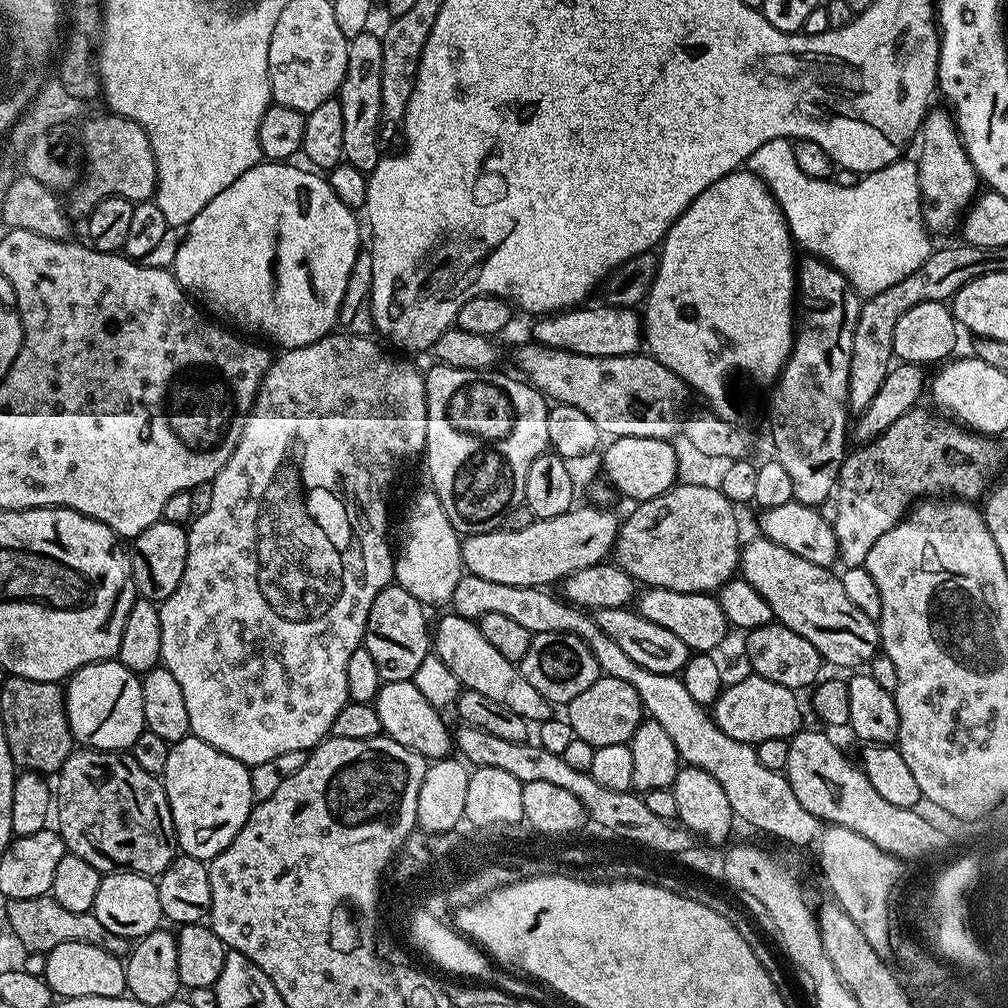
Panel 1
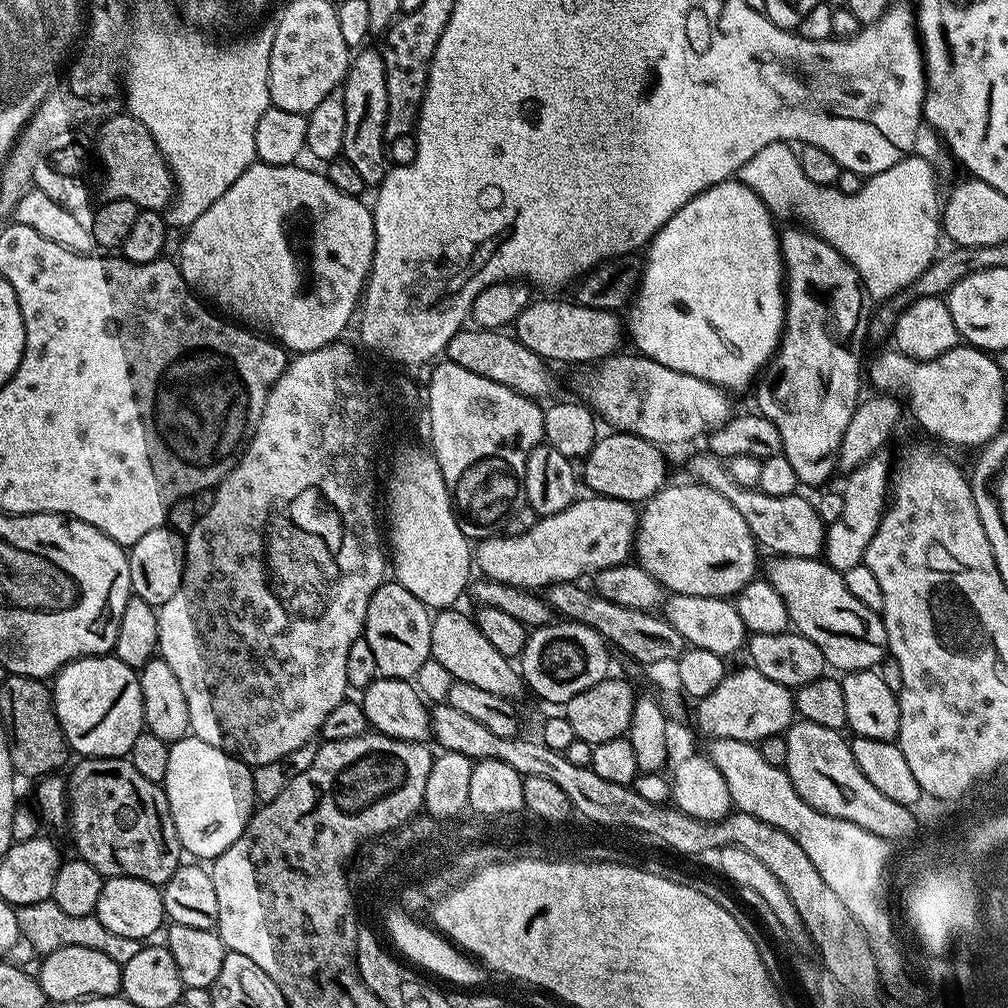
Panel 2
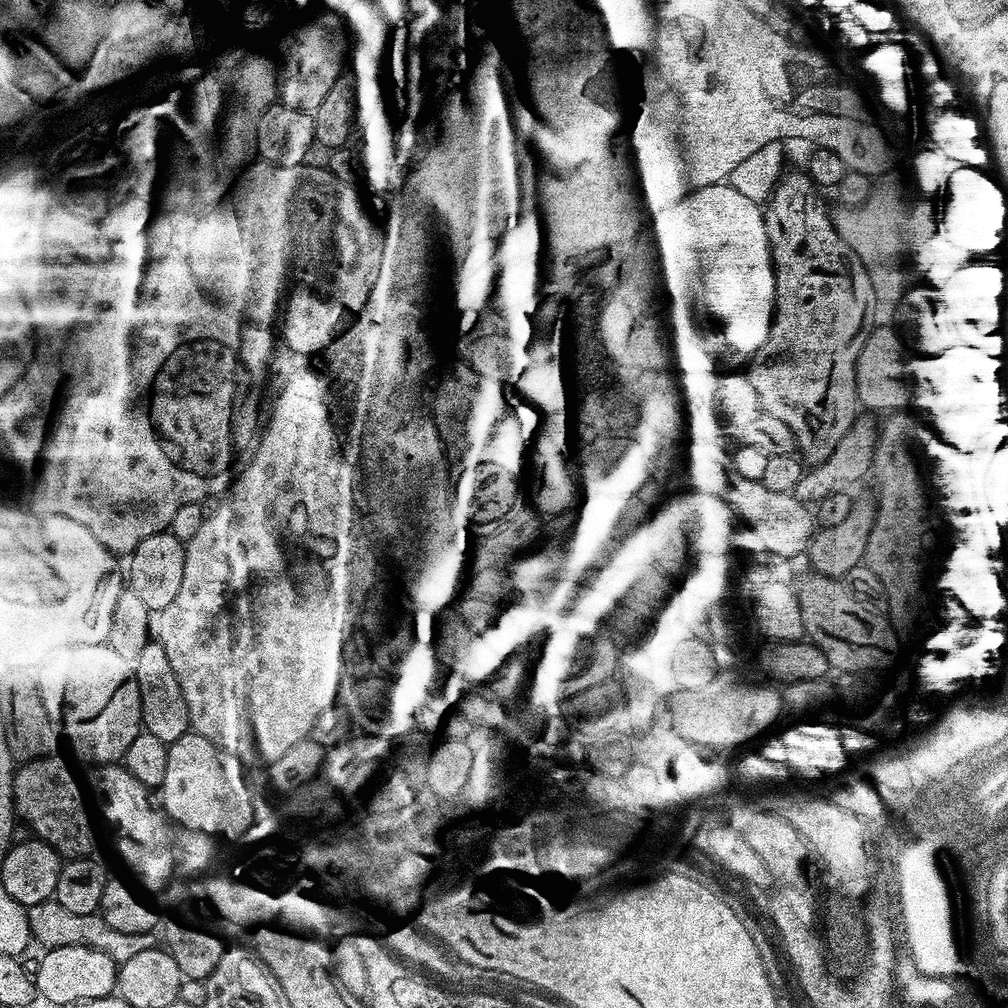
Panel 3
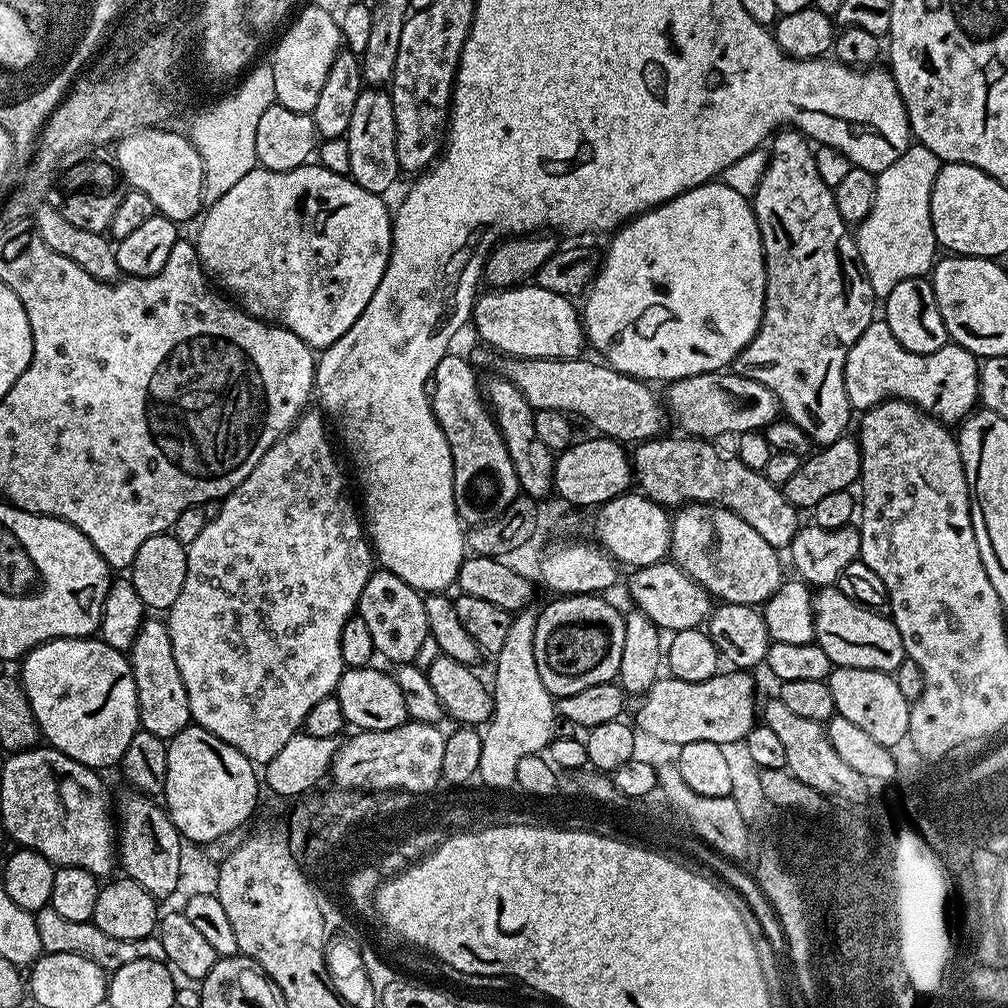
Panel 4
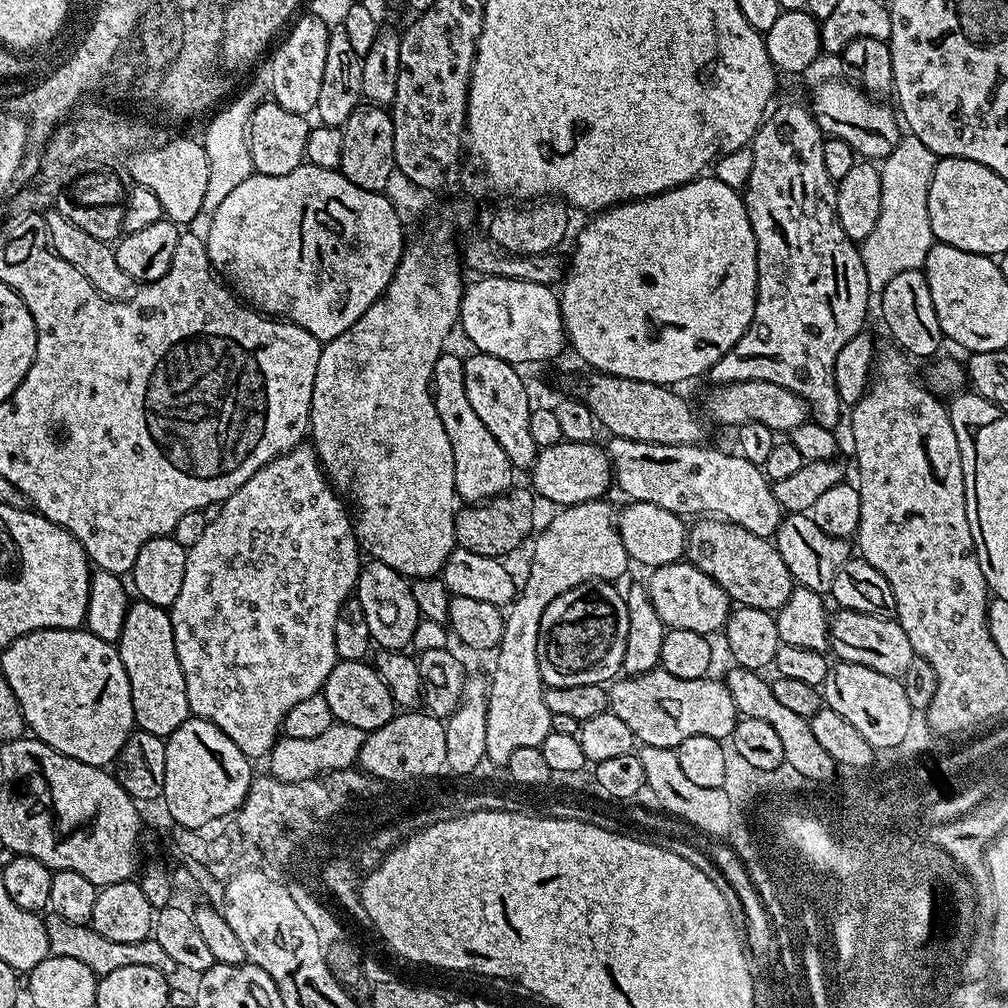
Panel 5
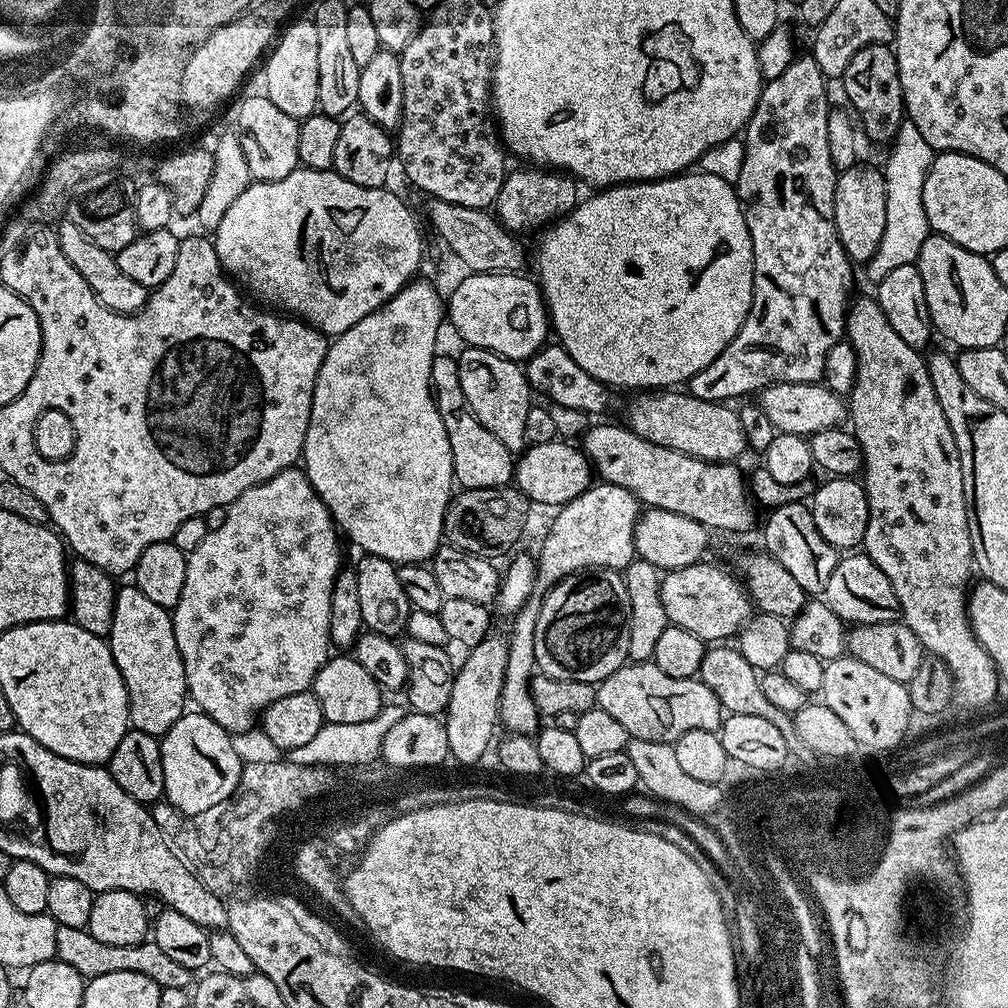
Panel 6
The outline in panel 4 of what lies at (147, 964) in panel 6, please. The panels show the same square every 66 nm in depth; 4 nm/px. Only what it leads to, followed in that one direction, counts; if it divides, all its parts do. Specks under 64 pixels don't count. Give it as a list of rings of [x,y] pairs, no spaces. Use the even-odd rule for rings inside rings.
[[[52,907],[40,908],[35,912],[36,925],[38,926],[38,938],[40,947],[45,953],[53,952],[54,954],[82,954],[105,970],[115,970],[126,966],[126,962],[134,962],[138,958],[150,958],[151,960],[166,961],[166,950],[162,950],[162,942],[159,935],[153,934],[146,938],[137,940],[119,940],[110,938],[98,926],[91,922],[70,922],[58,914],[58,910]]]

